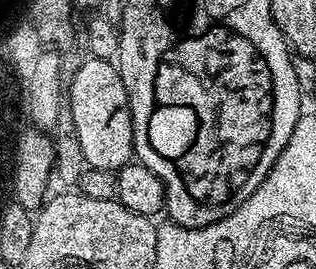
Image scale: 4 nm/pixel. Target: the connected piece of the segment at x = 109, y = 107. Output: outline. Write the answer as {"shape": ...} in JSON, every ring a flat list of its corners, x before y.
{"shape":[[86,58,75,72,68,87,71,100,72,122,76,122,76,138,80,138,80,150,84,150,84,158,91,168,108,168,117,170,131,163,134,156,134,131,132,130,132,114,126,87,117,67,109,60]]}

